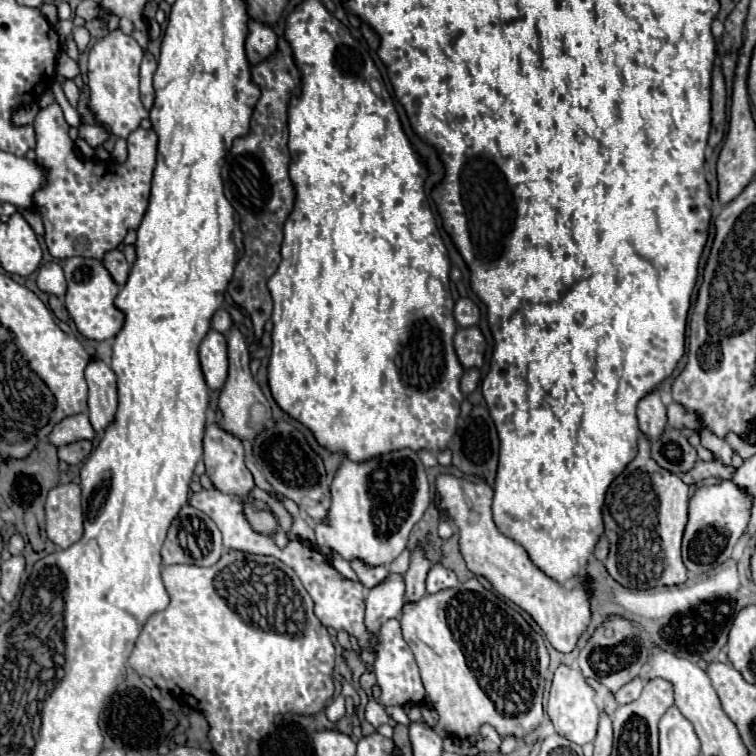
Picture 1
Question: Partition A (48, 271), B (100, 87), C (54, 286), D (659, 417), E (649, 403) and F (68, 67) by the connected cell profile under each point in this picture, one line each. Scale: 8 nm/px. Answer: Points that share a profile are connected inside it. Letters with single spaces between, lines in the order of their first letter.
A C
B
D E
F

